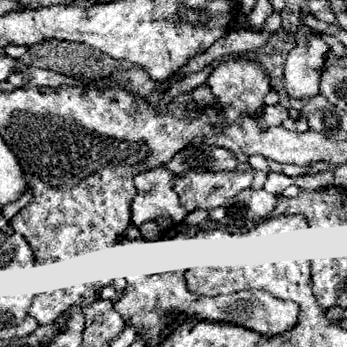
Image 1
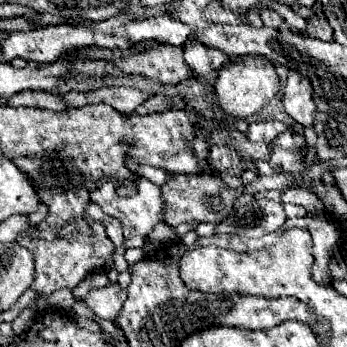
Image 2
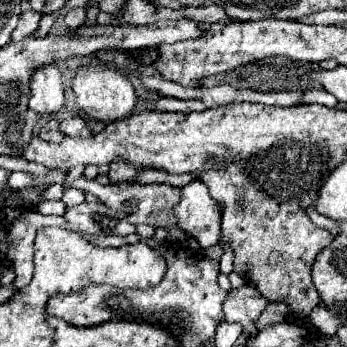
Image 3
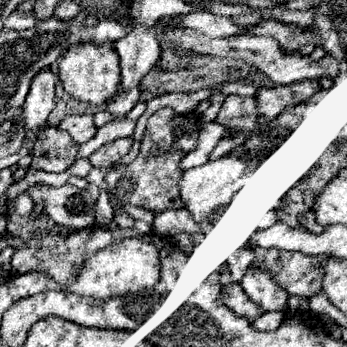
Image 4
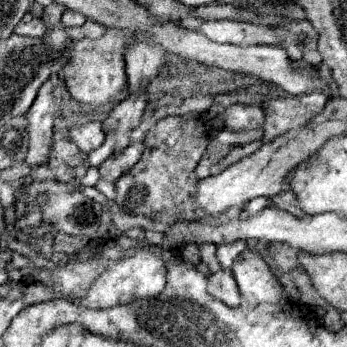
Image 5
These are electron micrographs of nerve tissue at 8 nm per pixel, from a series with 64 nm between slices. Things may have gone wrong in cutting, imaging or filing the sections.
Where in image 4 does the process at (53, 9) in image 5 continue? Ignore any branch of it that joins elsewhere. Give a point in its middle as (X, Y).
(45, 8)

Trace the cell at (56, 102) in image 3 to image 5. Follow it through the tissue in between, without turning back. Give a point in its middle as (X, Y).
(41, 115)

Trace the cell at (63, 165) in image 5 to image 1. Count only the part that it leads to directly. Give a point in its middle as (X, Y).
(296, 122)

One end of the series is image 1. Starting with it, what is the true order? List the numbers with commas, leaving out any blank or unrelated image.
1, 3, 2, 4, 5

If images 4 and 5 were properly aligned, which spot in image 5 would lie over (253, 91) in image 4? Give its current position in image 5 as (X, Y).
(262, 100)

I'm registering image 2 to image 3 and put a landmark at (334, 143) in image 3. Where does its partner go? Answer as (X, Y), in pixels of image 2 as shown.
(12, 143)

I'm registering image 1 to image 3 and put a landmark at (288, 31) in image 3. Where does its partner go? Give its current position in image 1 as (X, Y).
(58, 19)

